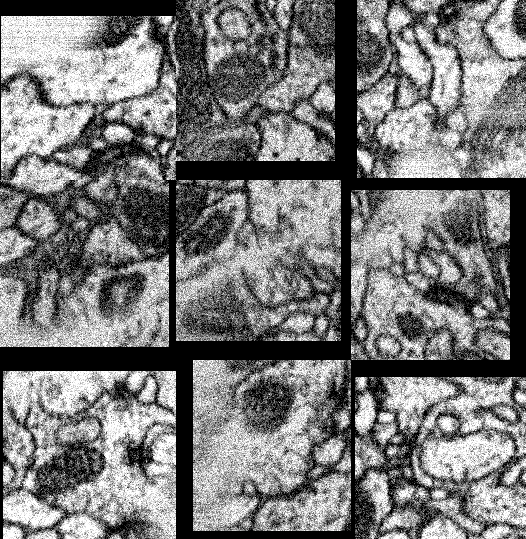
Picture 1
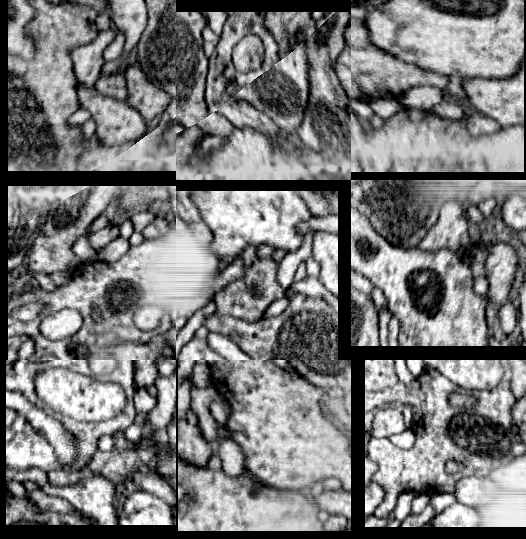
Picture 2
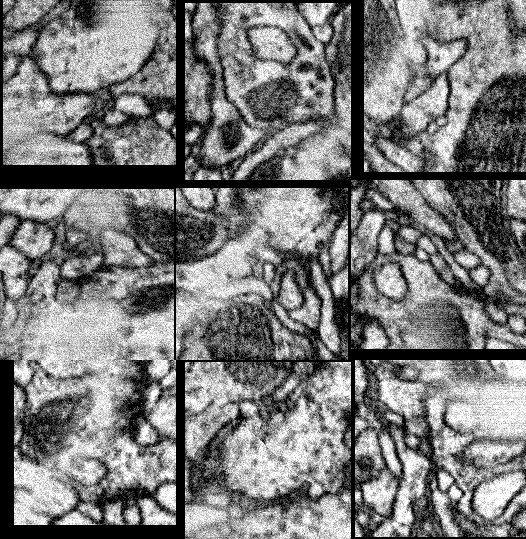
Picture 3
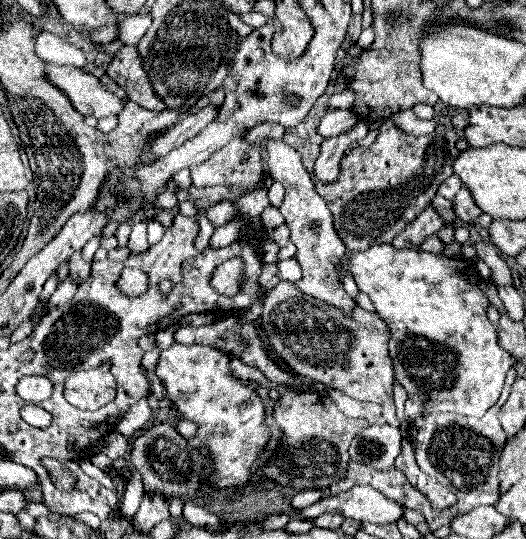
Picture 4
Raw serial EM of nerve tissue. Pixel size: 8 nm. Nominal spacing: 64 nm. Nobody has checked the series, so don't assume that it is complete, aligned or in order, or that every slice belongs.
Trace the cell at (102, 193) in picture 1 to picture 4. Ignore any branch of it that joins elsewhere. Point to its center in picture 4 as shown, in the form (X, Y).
(447, 209)

